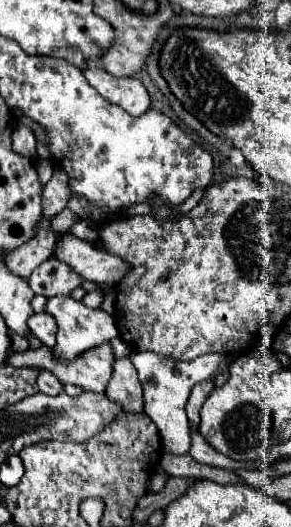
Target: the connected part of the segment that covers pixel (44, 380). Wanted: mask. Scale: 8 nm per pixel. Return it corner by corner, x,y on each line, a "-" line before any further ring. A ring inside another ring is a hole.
42,369
37,378
37,384
40,392
49,395
57,396
63,390
61,382
49,370

